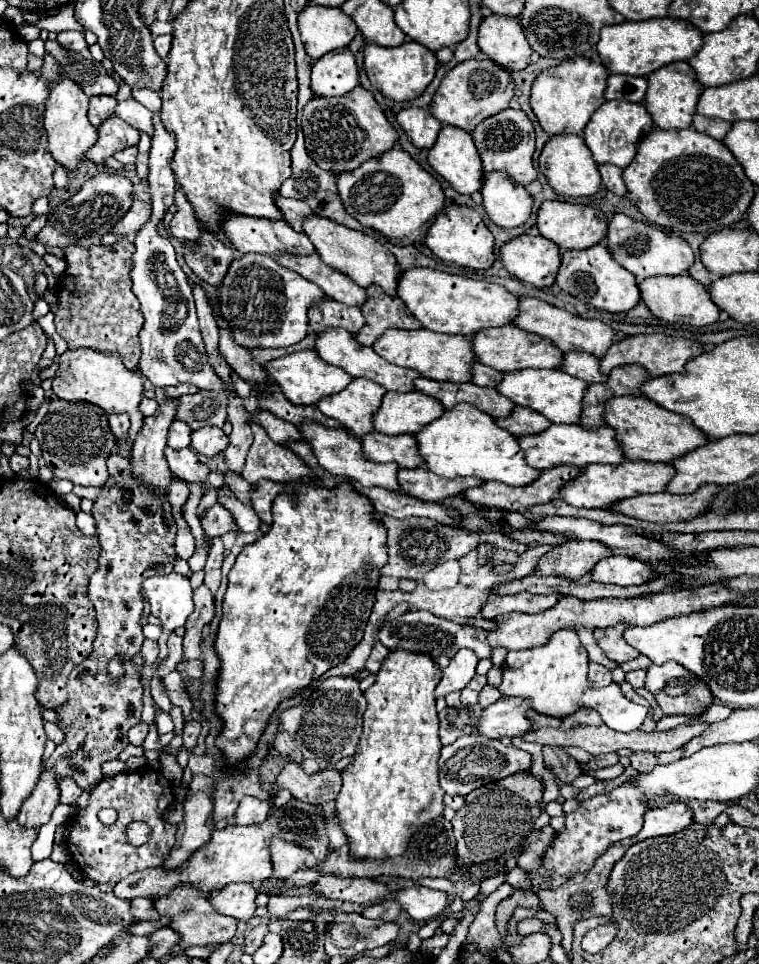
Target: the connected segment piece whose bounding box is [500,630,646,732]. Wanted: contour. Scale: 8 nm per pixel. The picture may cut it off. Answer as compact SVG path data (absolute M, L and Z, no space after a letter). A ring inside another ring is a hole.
M560 630L544 646L508 652L502 670L504 674L502 674L500 692L528 700L530 708L536 710L538 714L564 718L578 712L580 708L590 708L602 716L604 724L608 724L612 730L618 732L632 732L646 718L646 708L626 700L618 684L612 682L605 688L590 687L588 654L576 636L576 630Z

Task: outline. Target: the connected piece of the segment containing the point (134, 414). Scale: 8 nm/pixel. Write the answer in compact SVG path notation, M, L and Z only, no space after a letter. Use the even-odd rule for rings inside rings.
M78 348L78 350L66 350L60 360L58 360L58 370L56 370L56 376L54 376L54 382L52 382L52 390L54 394L60 398L60 400L68 400L68 402L90 402L90 404L96 404L100 406L104 412L108 414L128 414L130 416L130 438L128 442L124 442L120 446L120 454L128 458L128 452L130 452L130 446L134 442L134 434L142 428L142 412L140 412L140 402L142 402L142 392L144 392L144 378L136 372L130 372L122 362L120 362L120 356L118 354L106 354L106 352L100 352L100 350L92 350L92 348Z

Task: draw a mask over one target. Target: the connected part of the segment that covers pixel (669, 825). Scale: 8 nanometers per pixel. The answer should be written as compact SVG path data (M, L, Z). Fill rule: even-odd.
M668 804L664 808L648 810L644 816L644 828L634 840L646 840L654 836L670 836L676 832L682 832L692 824L692 810L686 804Z

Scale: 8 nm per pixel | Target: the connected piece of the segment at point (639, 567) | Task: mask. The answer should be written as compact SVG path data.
M610 556L604 562L598 562L592 568L592 580L600 584L616 584L616 586L634 586L644 584L654 578L648 564L640 560L632 560L628 556Z

